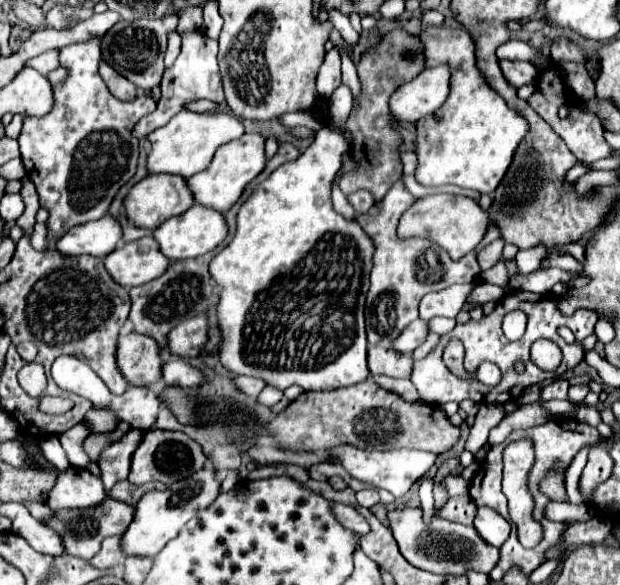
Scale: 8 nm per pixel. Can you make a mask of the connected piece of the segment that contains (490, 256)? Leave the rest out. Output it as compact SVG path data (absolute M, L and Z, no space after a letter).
M496 239L494 243L490 243L488 247L484 247L484 249L478 253L478 265L480 265L482 271L490 269L490 267L500 259L500 255L502 255L502 247L504 247L502 239Z

